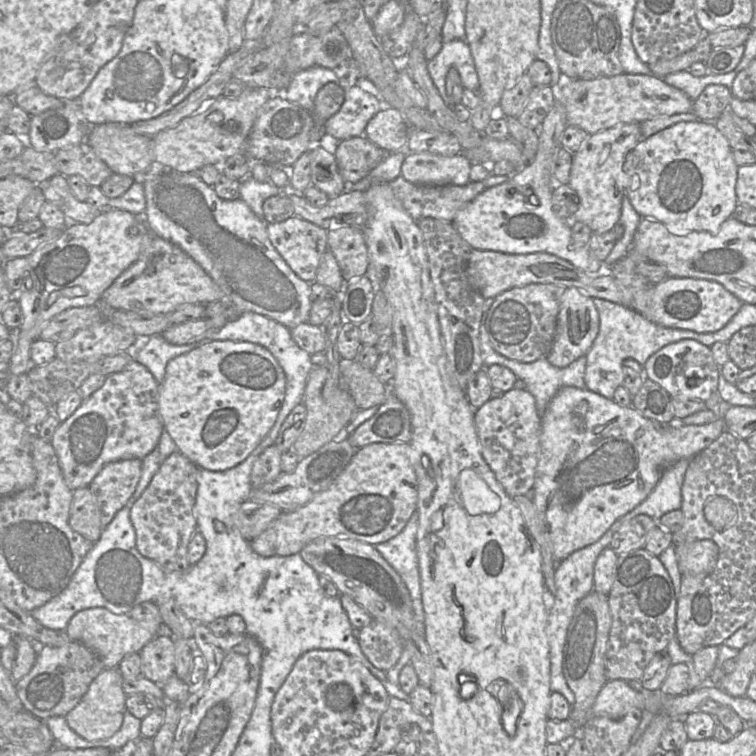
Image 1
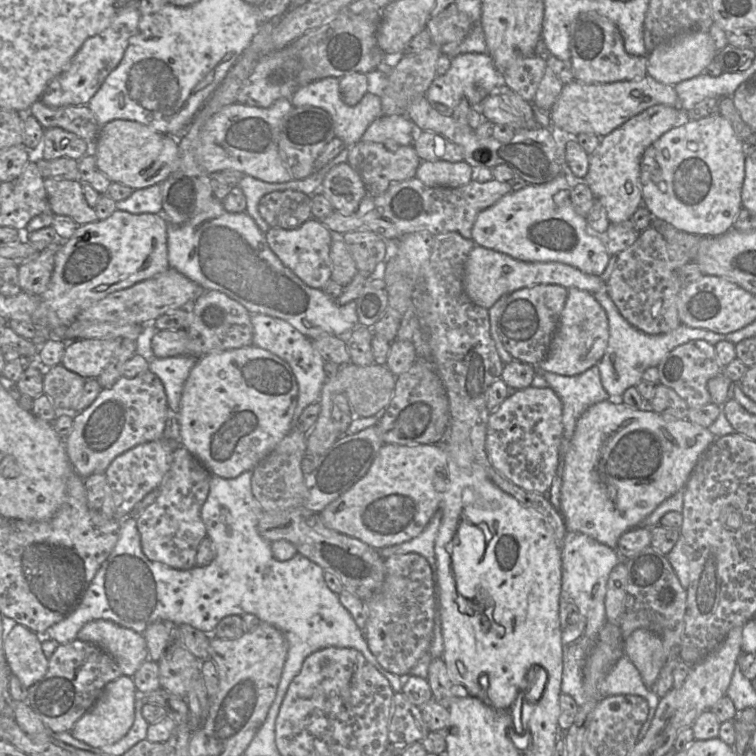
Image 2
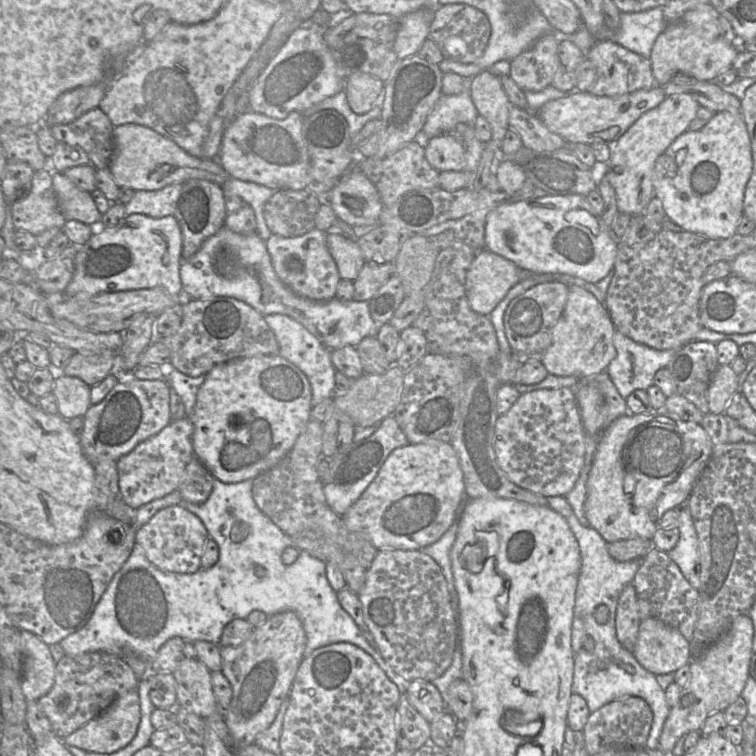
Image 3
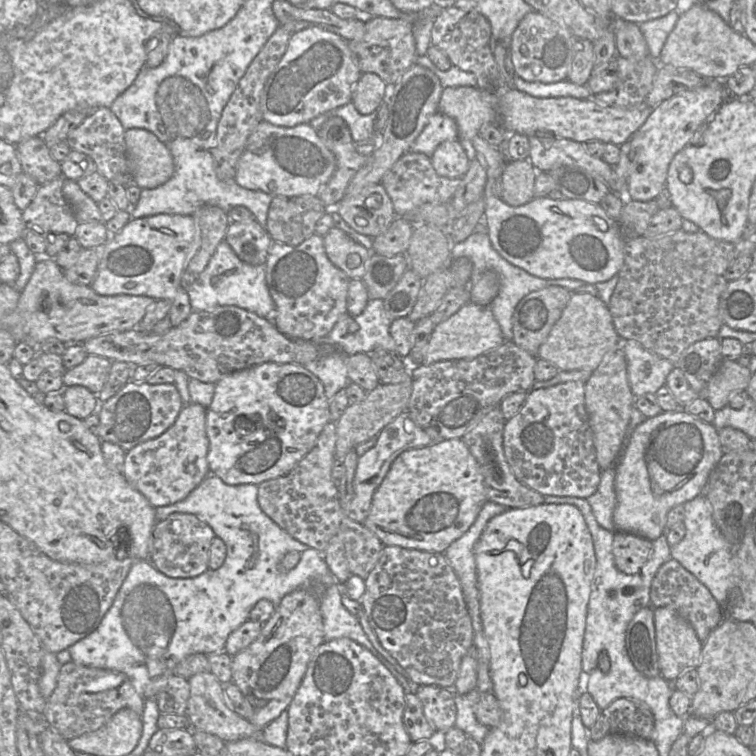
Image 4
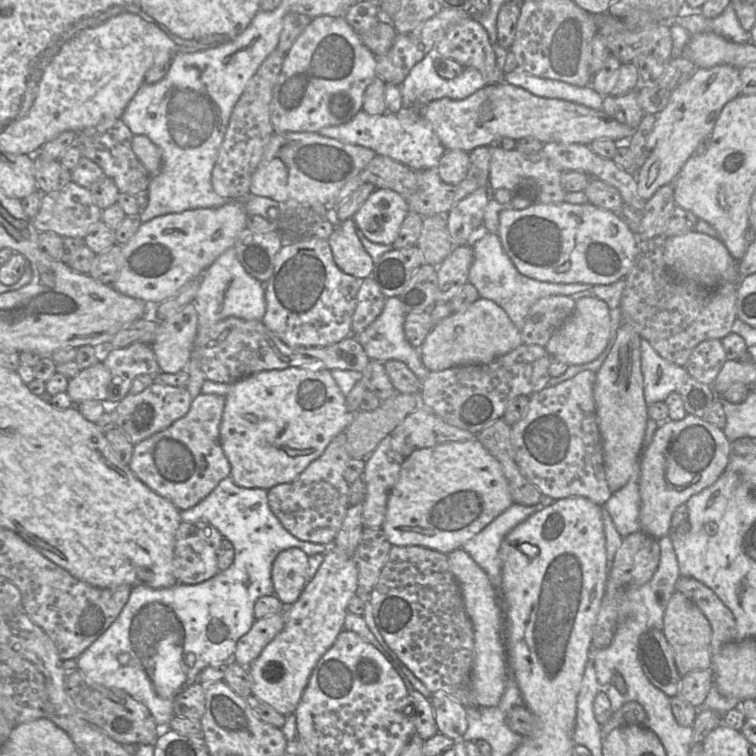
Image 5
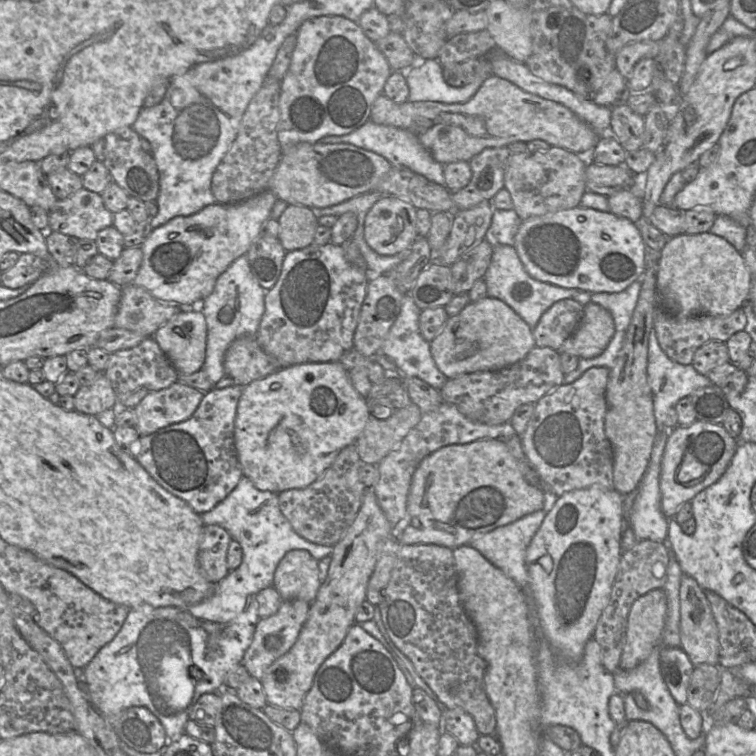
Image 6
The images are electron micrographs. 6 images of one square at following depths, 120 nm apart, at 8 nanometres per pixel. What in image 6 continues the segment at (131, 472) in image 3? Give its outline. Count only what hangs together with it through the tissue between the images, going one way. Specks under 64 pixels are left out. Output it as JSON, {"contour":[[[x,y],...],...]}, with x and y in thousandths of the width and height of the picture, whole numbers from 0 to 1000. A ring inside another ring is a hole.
{"contour":[[[310,508],[271,519],[263,537],[250,554],[187,577],[179,591],[180,608],[198,630],[217,647],[246,663],[263,681],[296,661],[321,631],[310,583],[313,537],[321,513],[320,509]]]}

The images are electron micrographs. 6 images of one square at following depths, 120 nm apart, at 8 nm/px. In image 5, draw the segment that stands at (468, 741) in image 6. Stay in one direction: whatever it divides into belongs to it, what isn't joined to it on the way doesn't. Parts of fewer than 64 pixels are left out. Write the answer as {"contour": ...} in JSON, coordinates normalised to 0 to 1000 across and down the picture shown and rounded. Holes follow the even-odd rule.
{"contour":[[[586,914],[570,919],[579,970],[601,981],[614,981],[612,972],[619,963],[615,935]]]}

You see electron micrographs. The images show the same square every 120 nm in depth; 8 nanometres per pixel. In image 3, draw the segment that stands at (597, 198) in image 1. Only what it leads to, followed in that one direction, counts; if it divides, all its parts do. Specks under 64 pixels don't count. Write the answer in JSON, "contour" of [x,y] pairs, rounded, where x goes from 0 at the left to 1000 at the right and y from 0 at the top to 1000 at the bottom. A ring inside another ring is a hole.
{"contour":[[[890,124],[882,127],[870,140],[849,151],[813,188],[806,188],[808,205],[803,214],[800,233],[815,257],[815,270],[819,282],[832,284],[852,283],[856,270],[866,261],[864,247],[864,225],[868,210],[889,190],[902,176],[910,172],[919,156],[926,138],[911,124]]]}

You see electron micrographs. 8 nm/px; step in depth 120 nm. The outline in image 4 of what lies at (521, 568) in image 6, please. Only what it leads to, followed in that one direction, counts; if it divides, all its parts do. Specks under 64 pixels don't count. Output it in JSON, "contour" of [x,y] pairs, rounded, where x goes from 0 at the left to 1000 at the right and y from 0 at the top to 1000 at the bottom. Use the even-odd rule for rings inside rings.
{"contour":[[[643,663],[638,669],[628,690],[622,696],[622,698],[610,710],[599,716],[591,724],[591,726],[585,730],[589,738],[591,739],[593,745],[595,746],[595,749],[599,751],[610,774],[614,795],[616,798],[616,803],[624,823],[626,853],[628,857],[628,862],[630,862],[628,839],[630,836],[636,836],[638,824],[635,817],[634,780],[631,776],[631,754],[630,754],[630,745],[627,735],[627,722],[634,714],[647,688],[653,683],[667,677],[669,673],[671,671],[668,671],[664,667]]]}

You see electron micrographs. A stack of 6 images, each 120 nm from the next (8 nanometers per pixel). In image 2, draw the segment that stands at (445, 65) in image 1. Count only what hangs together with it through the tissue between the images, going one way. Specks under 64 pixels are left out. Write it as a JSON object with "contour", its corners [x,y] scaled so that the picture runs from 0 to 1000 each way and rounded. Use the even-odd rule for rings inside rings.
{"contour":[[[610,70],[597,77],[595,90],[586,99],[578,99],[570,110],[563,128],[579,148],[598,147],[611,130],[616,130],[623,142],[632,142],[648,123],[659,123],[667,114],[667,102],[646,70]]]}

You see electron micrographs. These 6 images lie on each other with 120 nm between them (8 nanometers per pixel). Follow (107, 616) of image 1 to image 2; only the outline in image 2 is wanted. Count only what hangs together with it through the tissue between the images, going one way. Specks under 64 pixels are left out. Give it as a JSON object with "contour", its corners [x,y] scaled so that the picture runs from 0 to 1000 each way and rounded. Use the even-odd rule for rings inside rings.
{"contour":[[[128,819],[115,823],[104,833],[102,845],[144,864],[153,874],[160,892],[173,897],[196,872],[190,840],[144,820]]]}

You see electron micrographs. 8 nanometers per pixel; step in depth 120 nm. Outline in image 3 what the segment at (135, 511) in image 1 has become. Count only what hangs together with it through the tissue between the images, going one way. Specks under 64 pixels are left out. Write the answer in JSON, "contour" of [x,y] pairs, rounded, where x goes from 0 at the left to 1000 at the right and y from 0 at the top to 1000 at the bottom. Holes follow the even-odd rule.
{"contour":[[[257,603],[247,614],[242,636],[235,649],[243,663],[266,667],[271,664],[282,647],[283,630],[270,612]],[[238,668],[224,669],[210,675],[193,693],[181,697],[179,717],[185,720],[194,739],[208,751],[228,758],[257,758],[266,751],[266,737],[276,705],[266,687]]]}

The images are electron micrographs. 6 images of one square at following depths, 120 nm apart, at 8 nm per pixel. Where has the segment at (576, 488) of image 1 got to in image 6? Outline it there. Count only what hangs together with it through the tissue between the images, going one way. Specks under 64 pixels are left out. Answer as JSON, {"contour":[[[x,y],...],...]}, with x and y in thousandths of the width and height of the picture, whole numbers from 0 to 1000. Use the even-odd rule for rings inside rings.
{"contour":[[[921,556],[913,563],[885,567],[873,623],[874,675],[888,687],[897,673],[946,639],[962,622],[976,589],[955,561]]]}

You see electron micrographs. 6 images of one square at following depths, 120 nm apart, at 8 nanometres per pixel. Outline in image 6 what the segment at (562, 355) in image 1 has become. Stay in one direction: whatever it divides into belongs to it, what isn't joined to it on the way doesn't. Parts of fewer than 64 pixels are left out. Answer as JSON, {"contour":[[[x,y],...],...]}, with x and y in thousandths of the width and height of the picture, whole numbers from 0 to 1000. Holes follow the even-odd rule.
{"contour":[[[780,398],[772,403],[765,434],[737,464],[757,468],[769,475],[784,474],[800,463],[812,439],[813,430],[807,413]]]}

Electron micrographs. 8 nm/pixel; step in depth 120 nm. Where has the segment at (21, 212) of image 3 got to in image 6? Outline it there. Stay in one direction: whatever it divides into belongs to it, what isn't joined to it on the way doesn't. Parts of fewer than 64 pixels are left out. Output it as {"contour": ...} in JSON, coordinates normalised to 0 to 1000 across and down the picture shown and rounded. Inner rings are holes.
{"contour":[[[110,247],[86,263],[75,263],[70,275],[63,279],[63,306],[78,307],[107,317],[126,319],[132,304],[149,299],[149,284],[139,274],[132,257]]]}

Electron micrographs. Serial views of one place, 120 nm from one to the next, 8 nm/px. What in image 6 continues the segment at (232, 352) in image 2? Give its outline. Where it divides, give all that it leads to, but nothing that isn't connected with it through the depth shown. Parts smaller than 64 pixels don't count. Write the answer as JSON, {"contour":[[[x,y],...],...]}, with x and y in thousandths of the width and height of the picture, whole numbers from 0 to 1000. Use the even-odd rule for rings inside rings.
{"contour":[[[448,479],[399,480],[372,487],[360,495],[323,511],[313,537],[310,565],[310,583],[321,628],[347,649],[370,652],[382,647],[401,647],[419,635],[438,616],[448,598],[470,583],[481,569],[489,553],[484,526],[478,524],[466,509],[462,491]]]}

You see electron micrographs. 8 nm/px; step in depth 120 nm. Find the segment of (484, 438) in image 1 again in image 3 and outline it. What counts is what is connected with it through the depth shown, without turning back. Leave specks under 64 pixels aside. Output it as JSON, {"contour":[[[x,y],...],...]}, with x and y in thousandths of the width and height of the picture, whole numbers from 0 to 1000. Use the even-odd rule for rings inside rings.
{"contour":[[[761,513],[689,520],[672,545],[656,556],[653,595],[661,619],[679,639],[720,657],[747,657],[767,630],[775,599]]]}

